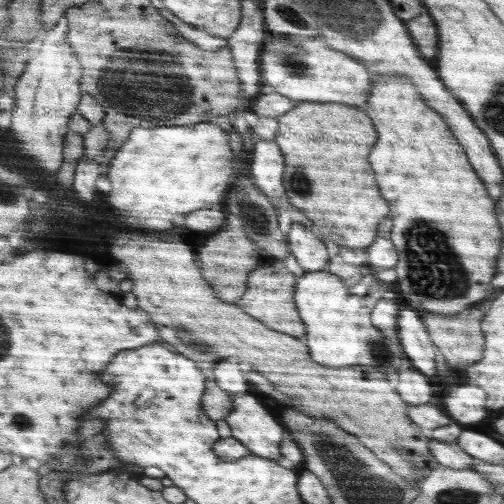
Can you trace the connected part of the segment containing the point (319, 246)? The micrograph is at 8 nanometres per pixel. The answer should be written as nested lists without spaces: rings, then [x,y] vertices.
[[[292,223],[287,236],[289,249],[304,271],[324,271],[331,259],[324,244],[304,224]]]

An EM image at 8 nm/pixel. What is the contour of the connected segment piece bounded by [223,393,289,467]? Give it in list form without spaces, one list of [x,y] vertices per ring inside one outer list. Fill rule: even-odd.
[[[232,395],[232,411],[223,419],[231,428],[231,437],[245,444],[252,455],[289,467],[279,449],[280,441],[284,439],[284,427],[264,408],[256,395]]]

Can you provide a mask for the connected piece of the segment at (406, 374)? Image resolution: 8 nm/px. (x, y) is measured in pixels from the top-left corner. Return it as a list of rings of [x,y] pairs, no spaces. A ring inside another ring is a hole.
[[[410,368],[410,370],[402,370],[398,374],[398,388],[397,392],[400,392],[399,397],[408,402],[408,405],[418,406],[418,404],[424,404],[424,402],[432,402],[432,384],[430,380],[420,374],[418,370]],[[408,392],[408,394],[406,394]]]

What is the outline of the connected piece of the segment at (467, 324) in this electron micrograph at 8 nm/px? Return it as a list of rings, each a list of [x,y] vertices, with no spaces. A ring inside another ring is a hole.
[[[472,306],[468,316],[436,316],[426,314],[424,318],[428,336],[433,344],[440,348],[446,362],[456,368],[464,364],[474,364],[482,358],[484,350],[484,332],[480,330],[482,310]],[[468,328],[468,338],[466,338]]]

